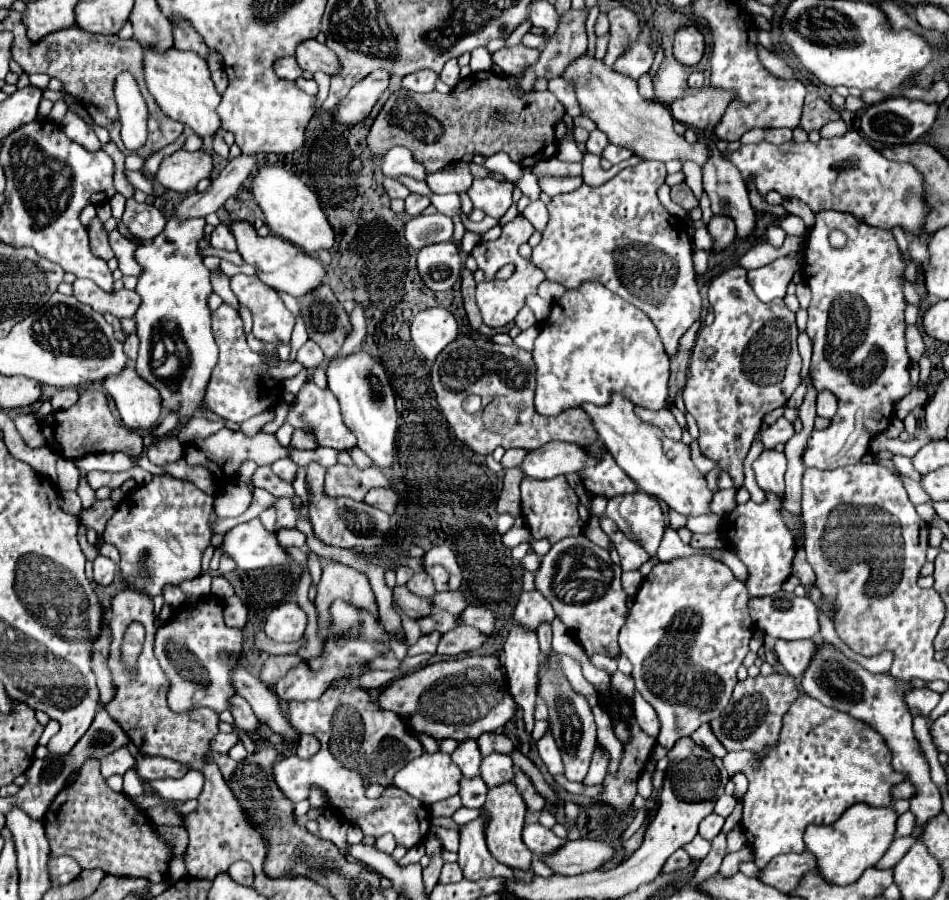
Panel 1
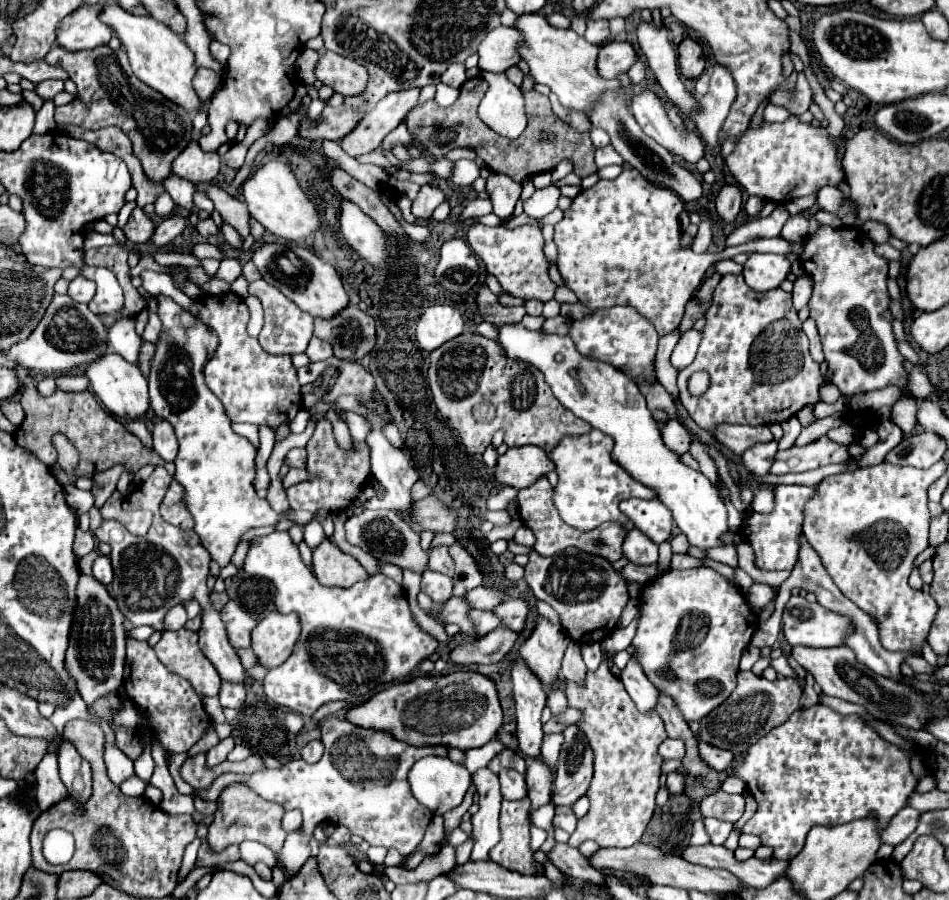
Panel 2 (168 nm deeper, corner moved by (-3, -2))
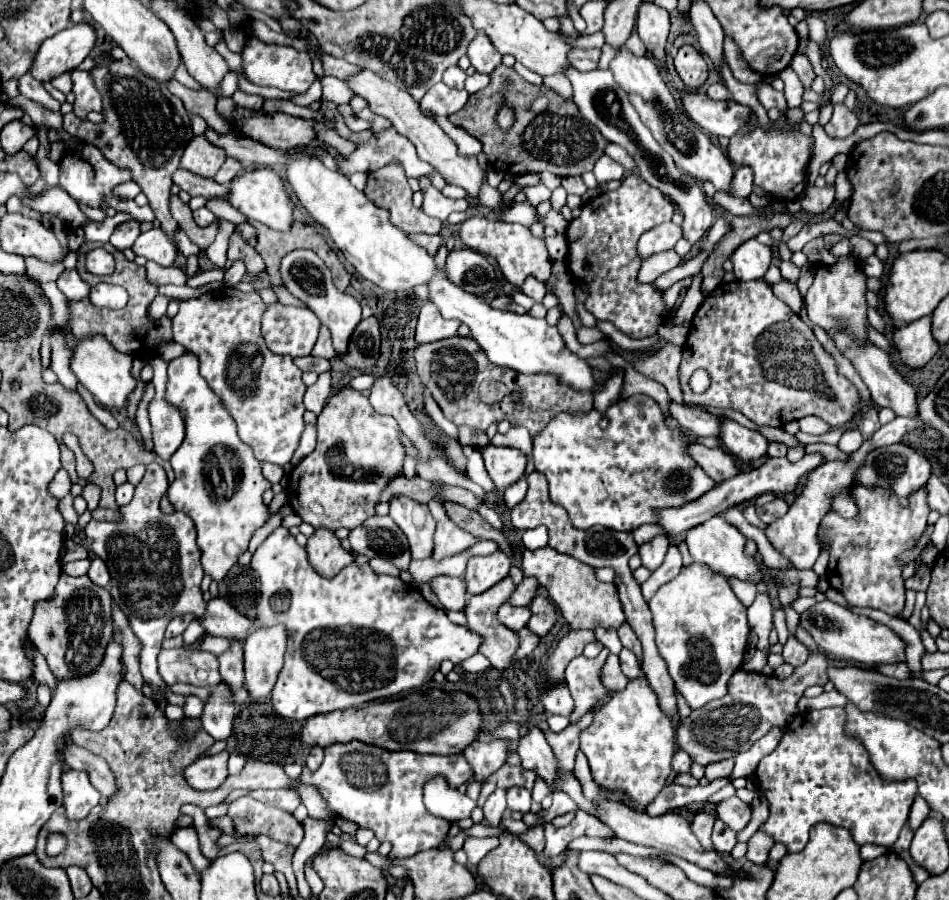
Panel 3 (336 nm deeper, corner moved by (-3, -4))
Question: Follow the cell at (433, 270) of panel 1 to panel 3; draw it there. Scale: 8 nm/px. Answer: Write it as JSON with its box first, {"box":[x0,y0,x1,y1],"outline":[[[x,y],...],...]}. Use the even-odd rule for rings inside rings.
{"box":[447,248,495,294],"outline":[[[471,248],[453,250],[447,256],[447,276],[455,280],[455,284],[463,284],[467,292],[487,294],[495,286],[495,268],[487,260],[487,256],[479,254]]]}

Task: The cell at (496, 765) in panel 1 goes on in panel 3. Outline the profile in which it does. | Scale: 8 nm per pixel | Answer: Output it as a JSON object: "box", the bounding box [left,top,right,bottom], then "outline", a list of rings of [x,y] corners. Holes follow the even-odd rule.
{"box":[507,788,531,812],"outline":[[[509,788],[507,790],[507,804],[509,804],[509,810],[529,812],[529,808],[531,808],[531,792],[527,792],[525,788]]]}

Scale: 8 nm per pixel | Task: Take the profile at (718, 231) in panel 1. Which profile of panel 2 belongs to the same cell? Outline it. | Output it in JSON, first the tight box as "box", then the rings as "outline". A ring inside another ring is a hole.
{"box":[717,184,741,222],"outline":[[[725,184],[717,196],[717,214],[723,222],[735,222],[741,210],[741,190],[733,184]]]}

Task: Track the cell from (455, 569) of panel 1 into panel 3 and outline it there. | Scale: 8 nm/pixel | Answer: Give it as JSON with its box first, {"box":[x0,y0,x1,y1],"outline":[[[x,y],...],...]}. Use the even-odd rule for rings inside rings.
{"box":[465,552,511,594],"outline":[[[503,552],[471,558],[465,572],[469,594],[481,594],[489,590],[509,574],[509,568],[511,568],[511,560]]]}

